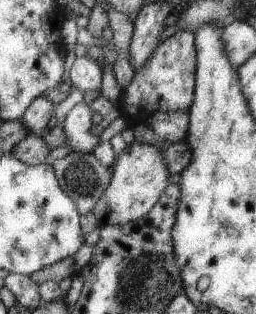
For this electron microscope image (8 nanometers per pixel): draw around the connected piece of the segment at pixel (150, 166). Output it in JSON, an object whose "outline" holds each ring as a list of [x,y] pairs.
{"outline":[[[138,141],[127,145],[112,168],[113,177],[108,190],[93,210],[101,225],[125,225],[129,222],[141,221],[160,202],[162,195],[171,185],[167,180],[172,174],[163,153],[164,150],[161,151],[154,145],[146,145]]]}

